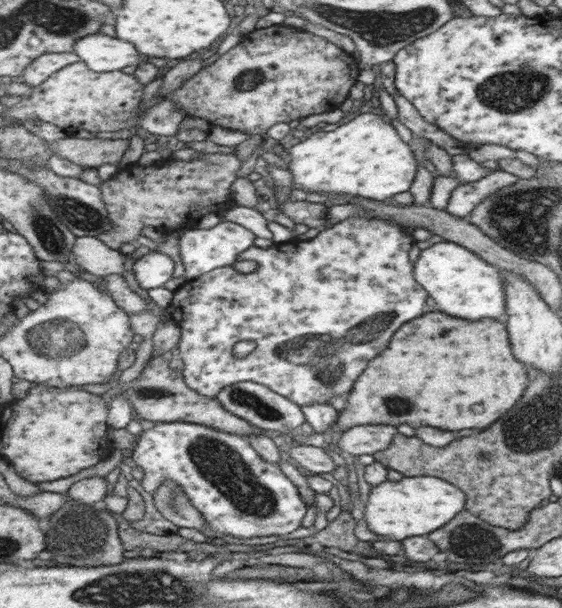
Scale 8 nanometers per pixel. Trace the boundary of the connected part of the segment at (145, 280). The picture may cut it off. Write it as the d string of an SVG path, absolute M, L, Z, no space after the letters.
M150 251L135 258L130 271L141 289L153 289L163 286L167 279L171 279L173 261L163 253Z

